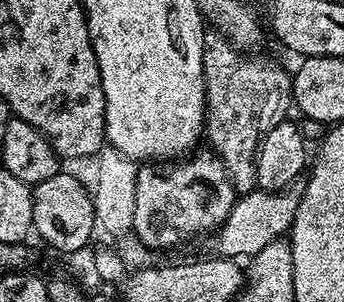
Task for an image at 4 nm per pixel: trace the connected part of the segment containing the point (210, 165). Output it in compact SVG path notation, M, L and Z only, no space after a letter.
M194 151L172 162L145 162L138 167L131 232L149 249L177 248L204 232L216 233L227 214L231 214L239 193L234 190L216 152L201 151Z

